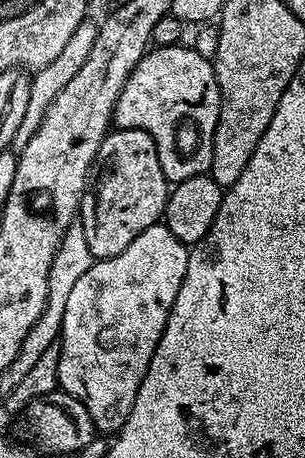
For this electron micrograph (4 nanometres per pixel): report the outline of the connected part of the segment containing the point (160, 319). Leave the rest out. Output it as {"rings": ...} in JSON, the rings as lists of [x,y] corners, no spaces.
{"rings":[[[158,222],[147,226],[147,230],[143,230],[143,234],[139,234],[139,238],[135,238],[135,242],[131,242],[131,246],[127,246],[127,250],[123,250],[123,254],[115,254],[115,258],[96,261],[87,270],[87,274],[83,274],[83,278],[79,278],[79,282],[75,282],[75,287],[67,298],[67,310],[63,310],[59,337],[61,353],[57,356],[57,380],[61,383],[58,384],[60,391],[79,398],[79,402],[83,402],[83,406],[87,406],[87,414],[91,414],[91,422],[95,422],[98,433],[116,434],[123,426],[123,422],[127,422],[127,418],[131,414],[131,406],[135,406],[135,394],[139,394],[143,374],[147,374],[147,366],[151,366],[155,346],[159,346],[159,338],[163,338],[163,330],[167,326],[171,306],[175,306],[175,294],[179,294],[179,286],[183,286],[183,274],[187,274],[188,257],[189,248],[179,238],[175,238],[175,234],[171,234],[171,230],[166,224]]]}

